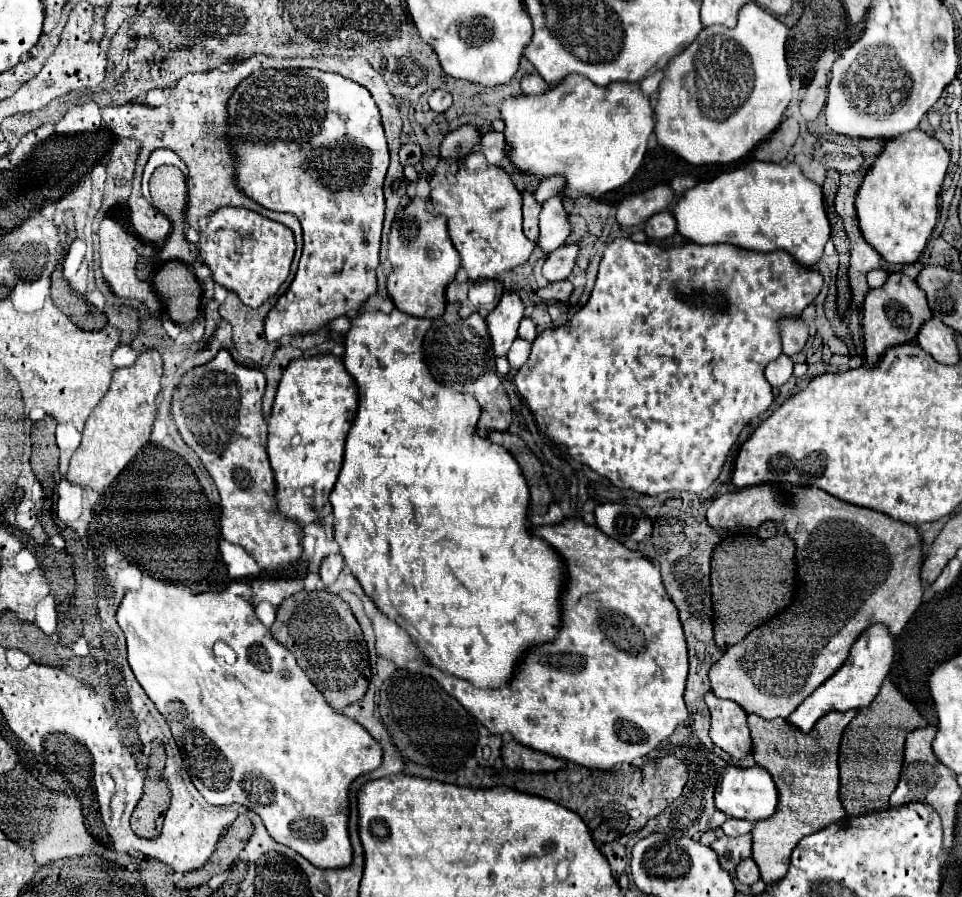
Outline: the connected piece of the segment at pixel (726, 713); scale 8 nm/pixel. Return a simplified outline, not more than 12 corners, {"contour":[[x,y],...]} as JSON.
{"contour":[[708,692],[710,738],[732,758],[752,752],[746,712]]}

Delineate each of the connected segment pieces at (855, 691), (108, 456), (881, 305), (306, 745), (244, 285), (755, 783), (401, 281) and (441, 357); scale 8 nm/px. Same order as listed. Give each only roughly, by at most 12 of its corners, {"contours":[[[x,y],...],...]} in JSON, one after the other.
{"contours":[[[872,624],[846,662],[788,722],[808,732],[832,710],[868,706],[892,670],[894,642]],[[158,350],[118,368],[70,460],[104,492],[148,444],[162,390]],[[902,272],[864,300],[866,362],[910,342],[926,296]],[[144,574],[130,668],[198,792],[352,862],[382,746],[228,590]],[[246,208],[200,228],[216,284],[258,308],[288,278],[294,234]],[[762,766],[722,774],[716,808],[730,818],[766,820],[778,792]],[[430,196],[392,222],[388,292],[438,318],[460,256]],[[456,314],[424,336],[430,374],[474,394],[478,434],[506,432],[512,406],[484,318]]]}

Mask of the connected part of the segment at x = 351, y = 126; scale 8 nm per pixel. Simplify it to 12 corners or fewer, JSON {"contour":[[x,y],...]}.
{"contour":[[264,70],[228,104],[238,186],[302,222],[266,340],[378,290],[388,146],[360,84]]}

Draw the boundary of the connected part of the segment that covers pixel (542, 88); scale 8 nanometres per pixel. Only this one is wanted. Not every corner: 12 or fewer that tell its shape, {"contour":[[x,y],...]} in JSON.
{"contour":[[538,74],[522,78],[522,94],[544,94],[550,86]]}

